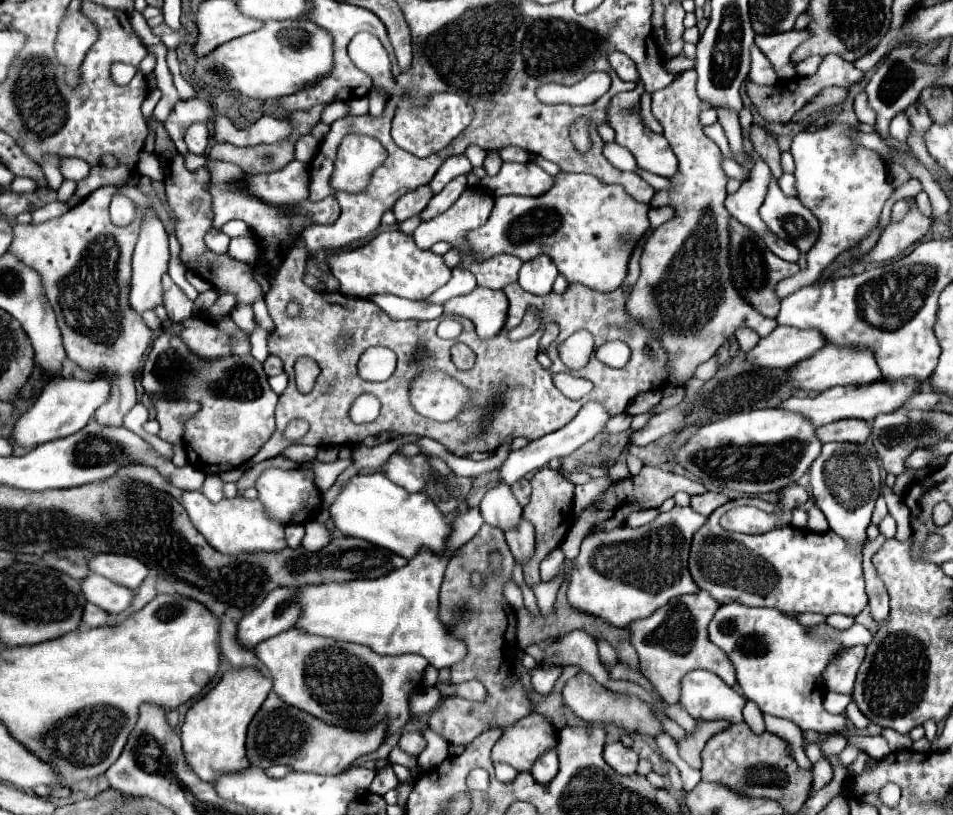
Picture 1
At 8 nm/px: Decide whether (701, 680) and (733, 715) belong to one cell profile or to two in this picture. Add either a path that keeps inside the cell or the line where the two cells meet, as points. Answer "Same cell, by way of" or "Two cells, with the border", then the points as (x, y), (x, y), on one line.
Same cell, by way of (717, 697)

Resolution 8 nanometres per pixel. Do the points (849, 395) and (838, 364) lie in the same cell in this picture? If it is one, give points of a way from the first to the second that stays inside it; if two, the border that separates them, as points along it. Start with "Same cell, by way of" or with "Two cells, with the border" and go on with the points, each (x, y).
Two cells, with the border (803, 394), (820, 394), (835, 386), (859, 387), (873, 384), (873, 382), (878, 382), (882, 379)

